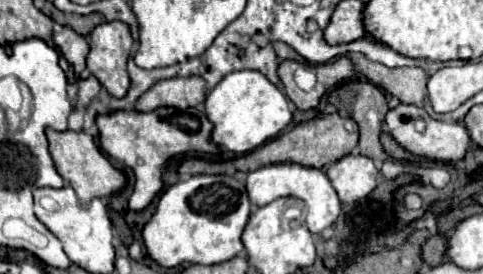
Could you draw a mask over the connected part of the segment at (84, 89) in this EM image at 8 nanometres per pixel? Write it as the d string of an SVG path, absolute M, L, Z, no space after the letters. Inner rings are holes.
M79 78L79 80L77 80L77 84L79 84L79 94L77 94L75 110L85 110L85 108L87 108L87 104L89 104L97 94L99 94L101 84L99 84L97 80L93 80L93 78L89 78L89 80Z

